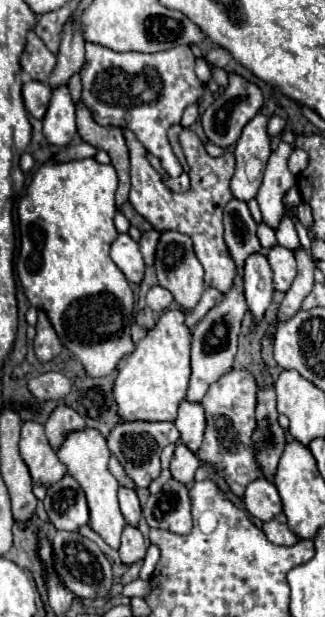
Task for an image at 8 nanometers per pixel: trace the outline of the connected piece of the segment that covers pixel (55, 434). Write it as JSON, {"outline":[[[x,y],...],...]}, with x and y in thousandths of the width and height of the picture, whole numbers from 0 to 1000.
{"outline":[[[178,656],[178,660],[154,669],[154,676],[148,676],[148,682],[142,682],[142,708],[148,708],[148,715],[160,718],[160,724],[178,728],[185,718],[191,718],[191,708],[197,708],[209,699],[252,695],[258,689],[265,689],[265,686],[258,686],[258,676],[252,676],[240,666],[228,666],[228,663],[209,660],[209,656]]]}

